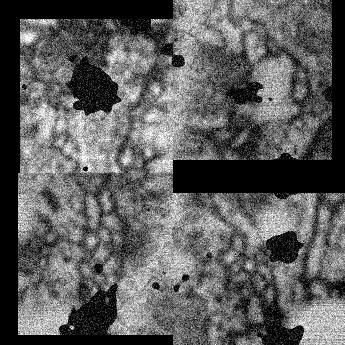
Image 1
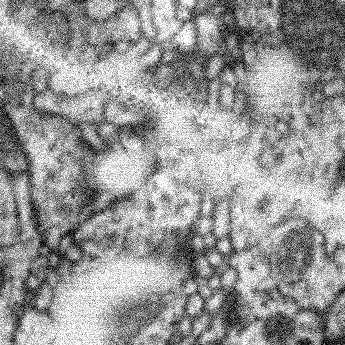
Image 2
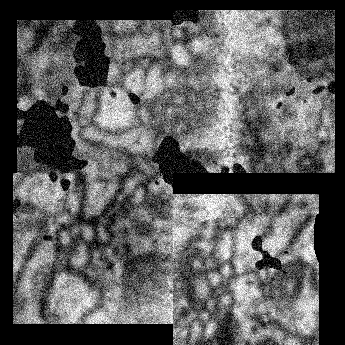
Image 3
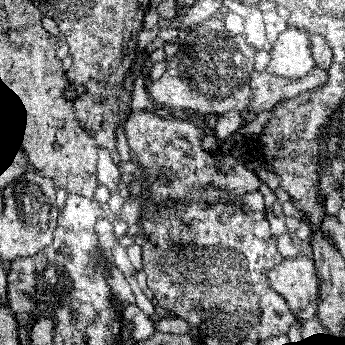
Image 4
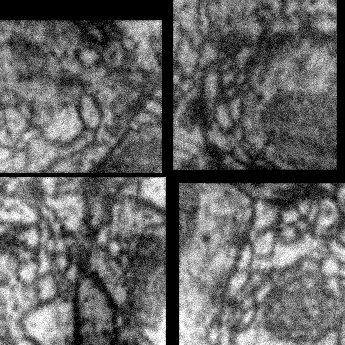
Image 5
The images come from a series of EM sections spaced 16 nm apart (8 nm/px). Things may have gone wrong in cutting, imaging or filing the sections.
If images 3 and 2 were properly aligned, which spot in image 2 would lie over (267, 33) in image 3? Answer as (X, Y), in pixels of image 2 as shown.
(269, 16)

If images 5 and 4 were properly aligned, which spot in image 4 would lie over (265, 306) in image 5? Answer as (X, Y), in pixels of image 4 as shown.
(175, 59)

